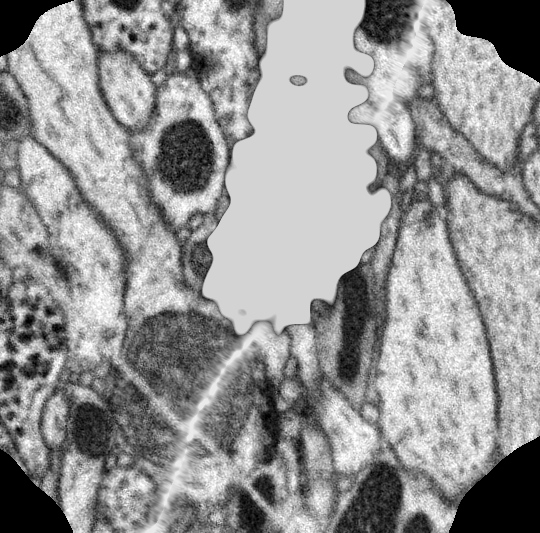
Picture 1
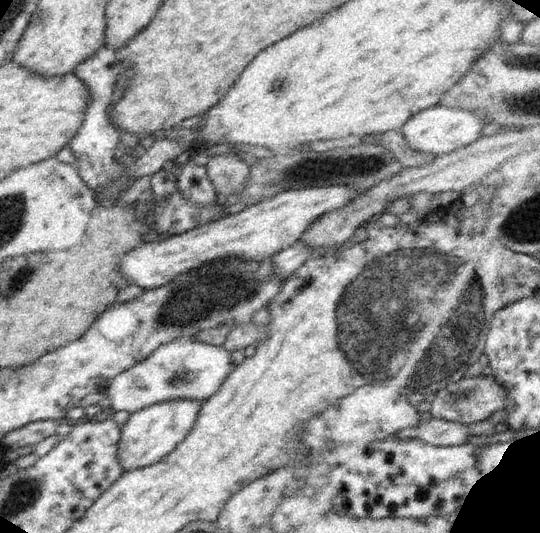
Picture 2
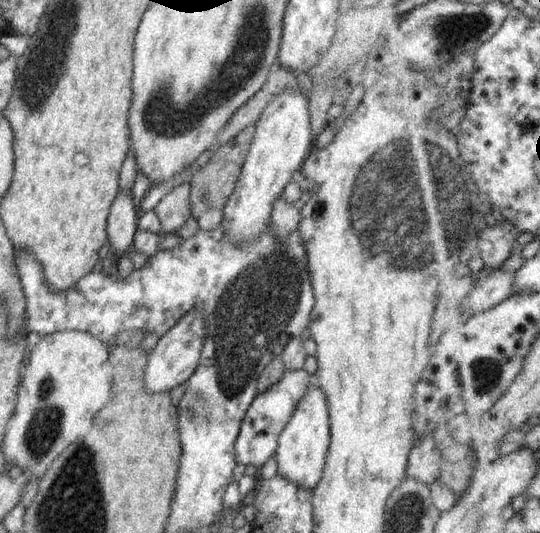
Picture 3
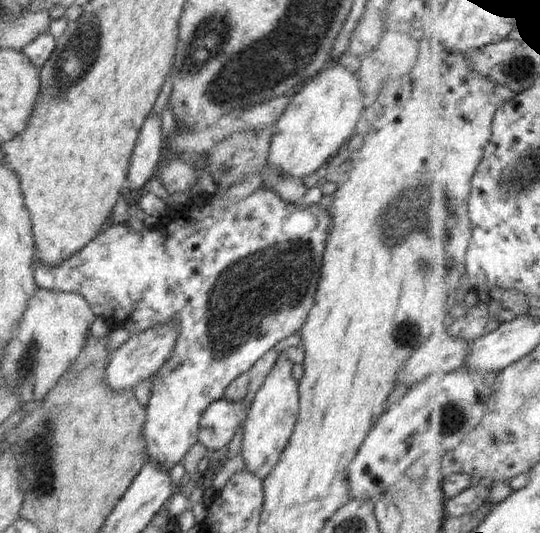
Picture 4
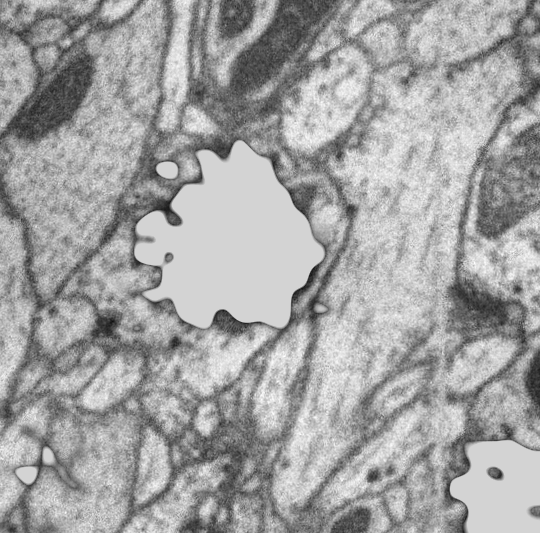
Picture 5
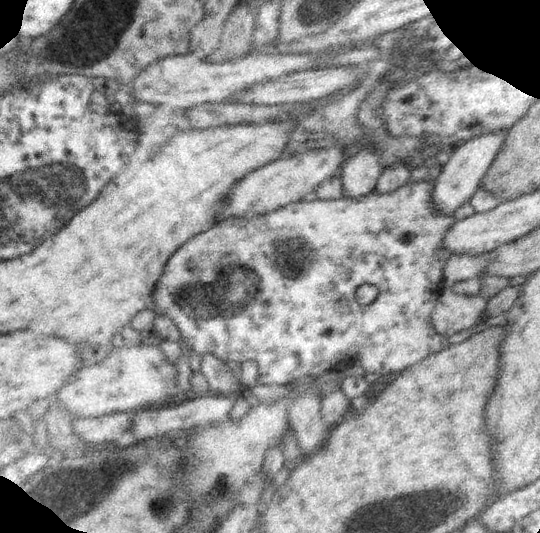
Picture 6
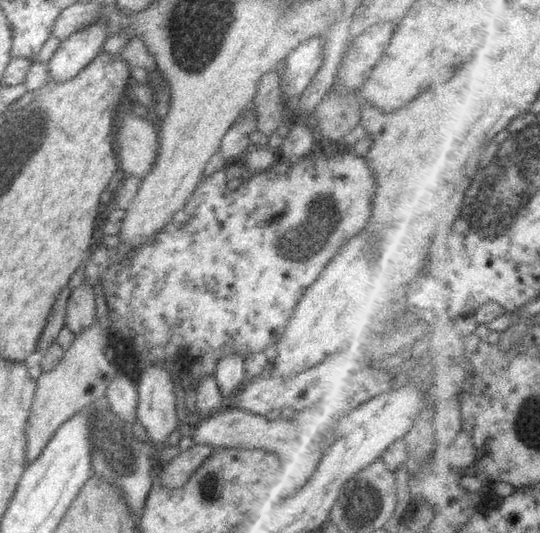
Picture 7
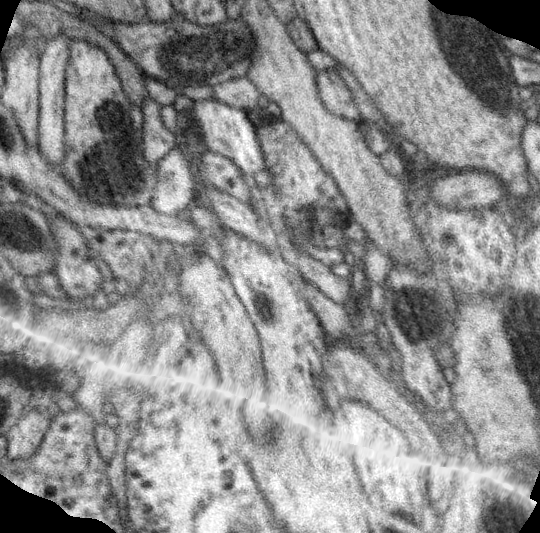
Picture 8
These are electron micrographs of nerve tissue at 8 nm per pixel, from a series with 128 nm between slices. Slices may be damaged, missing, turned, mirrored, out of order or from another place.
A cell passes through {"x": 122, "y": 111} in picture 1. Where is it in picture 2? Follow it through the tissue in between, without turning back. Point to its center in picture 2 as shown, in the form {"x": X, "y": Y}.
{"x": 149, "y": 436}

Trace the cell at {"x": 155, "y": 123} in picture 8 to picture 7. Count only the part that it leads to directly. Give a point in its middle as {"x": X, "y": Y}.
{"x": 231, "y": 429}

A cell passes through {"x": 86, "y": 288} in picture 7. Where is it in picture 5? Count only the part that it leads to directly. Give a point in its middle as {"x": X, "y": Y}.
{"x": 62, "y": 324}

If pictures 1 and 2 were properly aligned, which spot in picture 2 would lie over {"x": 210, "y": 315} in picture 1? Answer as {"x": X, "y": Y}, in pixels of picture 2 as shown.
{"x": 328, "y": 310}

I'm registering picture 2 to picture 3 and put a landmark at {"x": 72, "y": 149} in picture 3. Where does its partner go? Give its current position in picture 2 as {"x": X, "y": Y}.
{"x": 207, "y": 45}

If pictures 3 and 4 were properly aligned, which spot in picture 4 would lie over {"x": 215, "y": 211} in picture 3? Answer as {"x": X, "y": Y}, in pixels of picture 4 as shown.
{"x": 225, "y": 203}

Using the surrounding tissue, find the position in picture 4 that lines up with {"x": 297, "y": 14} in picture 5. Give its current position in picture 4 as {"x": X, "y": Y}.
{"x": 302, "y": 16}

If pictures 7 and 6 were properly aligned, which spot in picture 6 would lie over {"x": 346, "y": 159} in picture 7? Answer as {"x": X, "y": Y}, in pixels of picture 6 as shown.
{"x": 149, "y": 320}

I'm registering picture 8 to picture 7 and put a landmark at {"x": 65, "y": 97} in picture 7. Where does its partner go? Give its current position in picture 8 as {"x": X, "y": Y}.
{"x": 514, "y": 160}

